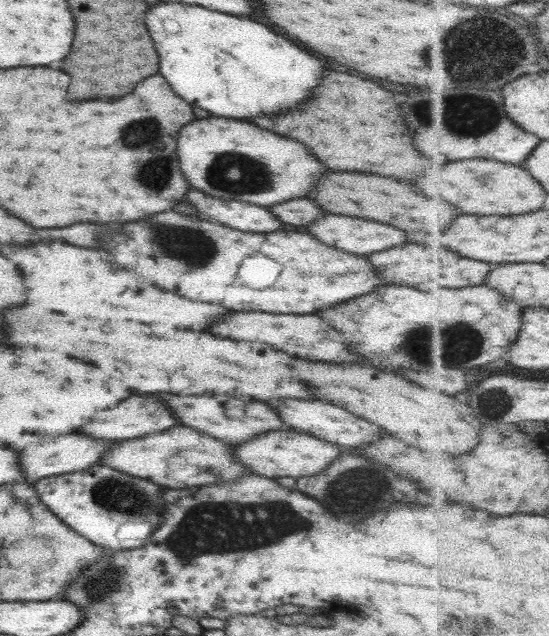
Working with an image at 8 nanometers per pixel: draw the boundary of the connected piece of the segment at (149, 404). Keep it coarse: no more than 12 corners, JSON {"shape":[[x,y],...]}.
{"shape":[[153,396],[95,412],[75,434],[122,441],[175,424]]}

